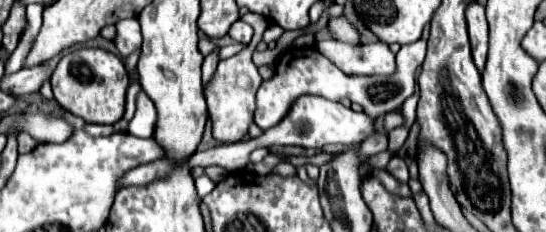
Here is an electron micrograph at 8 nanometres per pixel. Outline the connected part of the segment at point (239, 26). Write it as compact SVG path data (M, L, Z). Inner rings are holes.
M239 19L239 21L233 23L233 29L229 29L229 35L231 35L235 41L247 45L247 43L251 41L251 37L253 37L253 27Z

